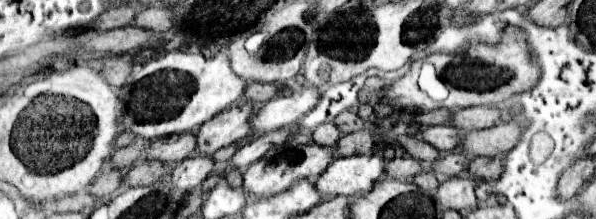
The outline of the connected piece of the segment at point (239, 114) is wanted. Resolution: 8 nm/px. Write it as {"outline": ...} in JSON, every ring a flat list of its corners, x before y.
{"outline":[[234,105,218,113,210,123,204,123,196,133,196,151,200,155,212,155,218,149,232,145,234,141,250,133,248,119,252,115,252,105]]}

